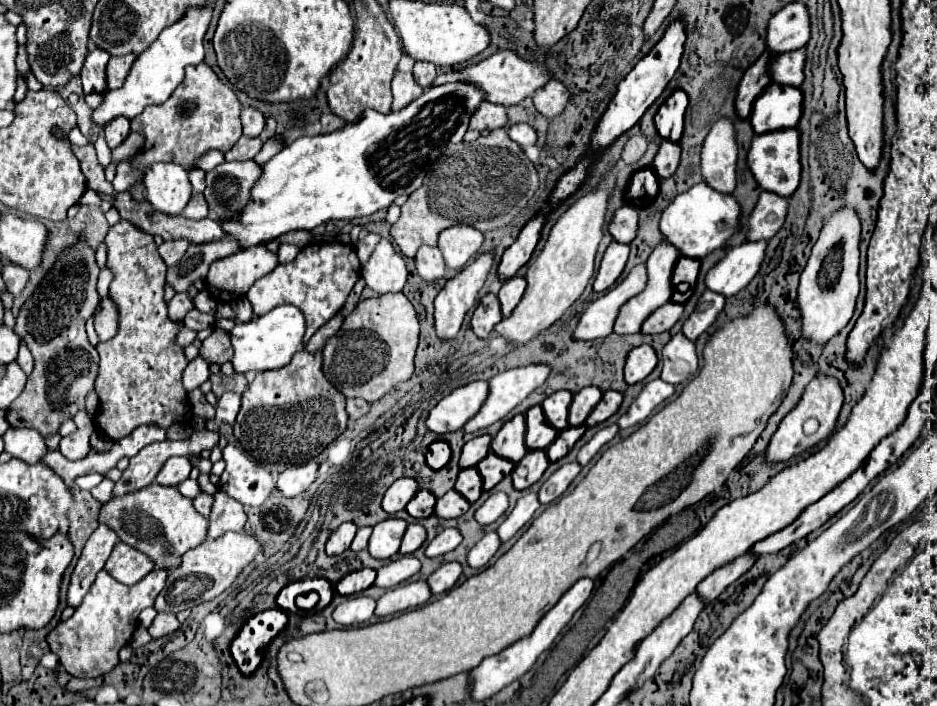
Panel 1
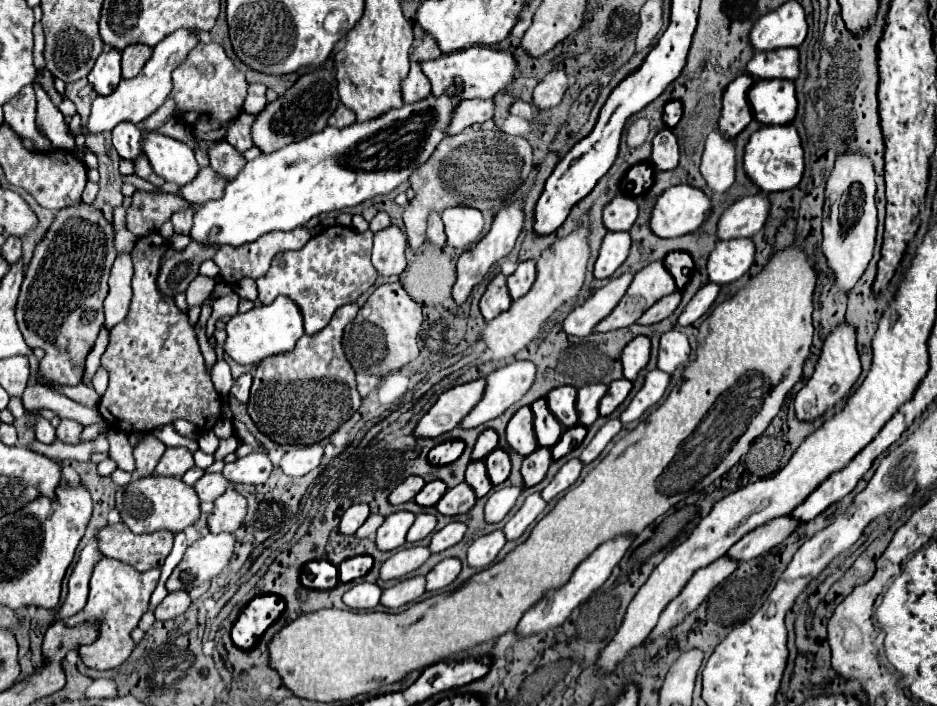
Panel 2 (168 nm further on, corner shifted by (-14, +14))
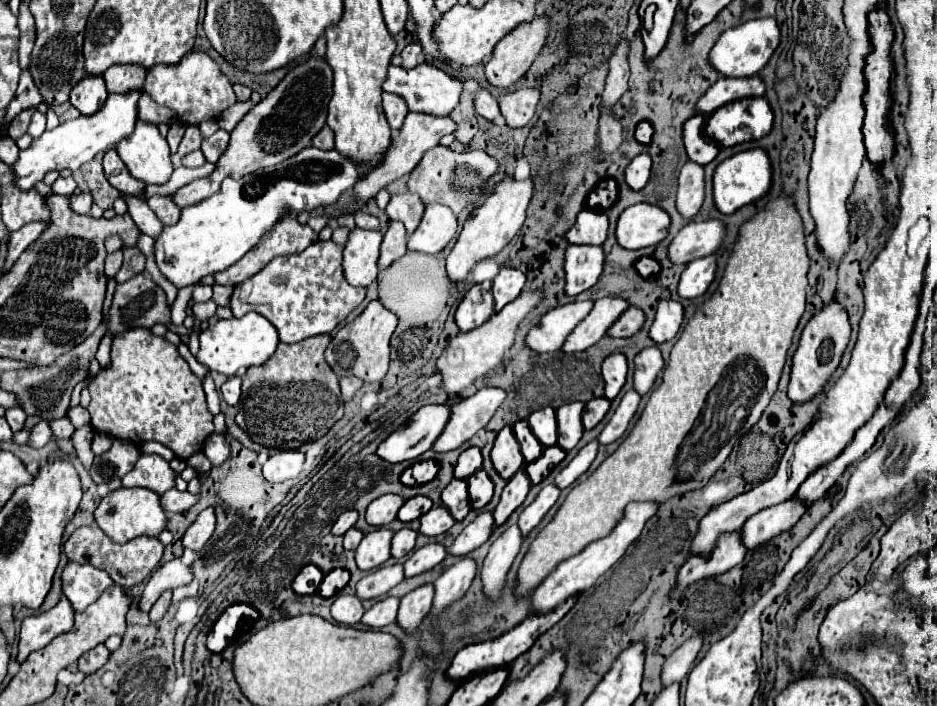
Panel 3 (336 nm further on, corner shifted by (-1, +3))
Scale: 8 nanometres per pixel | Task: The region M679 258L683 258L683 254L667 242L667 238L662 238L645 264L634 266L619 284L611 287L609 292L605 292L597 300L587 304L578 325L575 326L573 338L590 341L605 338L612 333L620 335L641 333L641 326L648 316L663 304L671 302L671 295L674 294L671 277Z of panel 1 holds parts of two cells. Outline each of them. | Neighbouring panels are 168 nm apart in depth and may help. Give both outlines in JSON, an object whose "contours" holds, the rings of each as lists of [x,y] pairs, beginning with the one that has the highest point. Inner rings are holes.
{"contours":[[[[662,238],[659,244],[654,247],[650,257],[648,257],[648,261],[645,263],[647,268],[646,289],[622,305],[613,333],[620,335],[641,333],[641,326],[648,319],[648,316],[653,314],[663,304],[671,302],[671,295],[674,294],[674,285],[671,285],[671,277],[674,274],[675,263],[678,262],[679,258],[683,258],[683,254],[679,253],[674,245],[667,242],[667,238]]],[[[644,263],[634,266],[628,275],[609,292],[588,303],[575,326],[573,338],[590,341],[611,335],[622,305],[642,293],[647,286],[647,268]]]]}

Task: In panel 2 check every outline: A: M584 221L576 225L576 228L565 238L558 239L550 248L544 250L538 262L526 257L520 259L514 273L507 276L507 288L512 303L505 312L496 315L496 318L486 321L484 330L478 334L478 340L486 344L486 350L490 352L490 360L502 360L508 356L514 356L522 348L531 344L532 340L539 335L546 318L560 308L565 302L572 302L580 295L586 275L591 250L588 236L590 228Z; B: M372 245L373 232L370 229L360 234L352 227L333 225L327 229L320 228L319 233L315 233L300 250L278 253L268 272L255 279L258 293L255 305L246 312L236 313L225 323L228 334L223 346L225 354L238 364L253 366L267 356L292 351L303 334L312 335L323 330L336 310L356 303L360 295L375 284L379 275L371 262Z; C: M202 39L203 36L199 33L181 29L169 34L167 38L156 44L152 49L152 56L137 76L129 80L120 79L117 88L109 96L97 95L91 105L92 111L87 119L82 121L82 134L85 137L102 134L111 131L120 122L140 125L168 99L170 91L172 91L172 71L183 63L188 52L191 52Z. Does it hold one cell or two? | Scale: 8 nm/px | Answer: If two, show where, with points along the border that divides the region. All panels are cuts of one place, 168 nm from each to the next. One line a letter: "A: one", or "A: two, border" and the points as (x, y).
A: two, border (536, 263), (535, 279), (528, 291), (512, 300)
B: two, border (257, 302), (266, 304), (280, 295), (285, 295), (298, 307), (305, 333)
C: one

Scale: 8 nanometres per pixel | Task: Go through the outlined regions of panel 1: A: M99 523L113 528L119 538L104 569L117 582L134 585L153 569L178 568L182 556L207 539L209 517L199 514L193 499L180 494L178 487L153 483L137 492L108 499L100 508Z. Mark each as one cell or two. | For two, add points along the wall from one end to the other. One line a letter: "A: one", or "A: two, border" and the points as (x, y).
A: two, border (119, 541), (121, 540), (141, 551), (155, 568)

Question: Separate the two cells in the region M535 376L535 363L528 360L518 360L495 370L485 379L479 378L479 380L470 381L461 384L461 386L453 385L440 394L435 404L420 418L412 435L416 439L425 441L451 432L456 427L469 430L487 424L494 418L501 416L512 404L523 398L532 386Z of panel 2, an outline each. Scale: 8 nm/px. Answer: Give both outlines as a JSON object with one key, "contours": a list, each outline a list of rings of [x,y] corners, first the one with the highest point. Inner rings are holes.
{"contours":[[[[518,360],[486,376],[482,400],[466,414],[459,428],[469,430],[498,418],[523,398],[536,376],[532,361]]],[[[486,379],[453,385],[439,395],[435,404],[420,418],[413,437],[425,441],[459,427],[466,414],[482,400]]]]}

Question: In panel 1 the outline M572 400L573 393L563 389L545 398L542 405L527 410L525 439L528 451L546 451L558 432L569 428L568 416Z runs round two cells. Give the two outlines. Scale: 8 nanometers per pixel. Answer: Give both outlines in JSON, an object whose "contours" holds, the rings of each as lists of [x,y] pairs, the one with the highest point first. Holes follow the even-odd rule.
{"contours":[[[[563,389],[554,392],[542,402],[542,411],[544,411],[547,421],[558,432],[569,428],[568,416],[572,400],[573,393]]],[[[541,405],[532,406],[525,413],[526,419],[526,446],[529,450],[546,451],[548,446],[554,442],[558,431],[553,428],[546,419]]]]}

